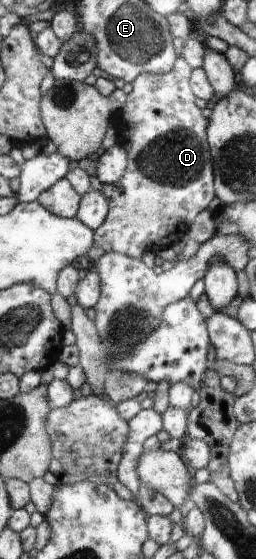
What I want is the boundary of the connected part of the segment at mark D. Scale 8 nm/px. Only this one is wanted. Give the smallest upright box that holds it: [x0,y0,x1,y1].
[87,57,216,263]

